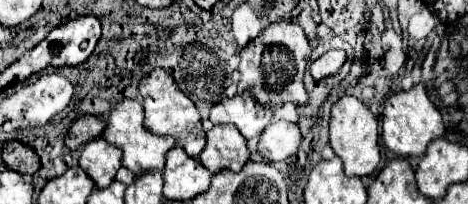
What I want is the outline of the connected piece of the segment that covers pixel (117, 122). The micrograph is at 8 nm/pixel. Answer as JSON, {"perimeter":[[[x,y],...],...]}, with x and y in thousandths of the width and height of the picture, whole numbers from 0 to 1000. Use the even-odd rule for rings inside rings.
{"perimeter":[[[263,485],[233,544],[220,681],[250,711],[263,740],[263,819],[284,838],[288,858],[301,858],[306,838],[348,828],[353,760],[374,711],[374,681],[331,662],[306,623],[306,525],[301,525],[297,485]]]}

